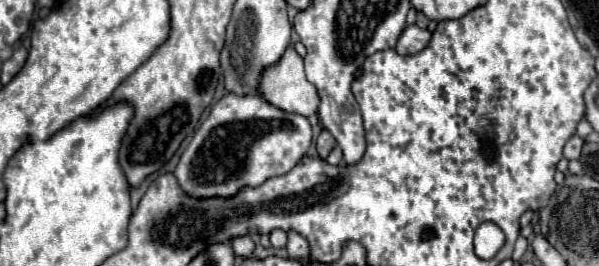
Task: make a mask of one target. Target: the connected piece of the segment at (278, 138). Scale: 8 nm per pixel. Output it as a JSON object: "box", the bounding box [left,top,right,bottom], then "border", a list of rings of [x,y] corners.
{"box":[175,93,311,197],"border":[[[227,93],[213,105],[209,117],[195,131],[191,143],[187,145],[187,149],[179,159],[175,177],[179,179],[179,185],[193,197],[231,197],[241,187],[247,185],[257,187],[269,177],[289,173],[307,153],[309,145],[311,145],[311,125],[307,117],[275,109],[271,103],[263,101],[263,97],[253,95],[237,97],[233,93]]]}

